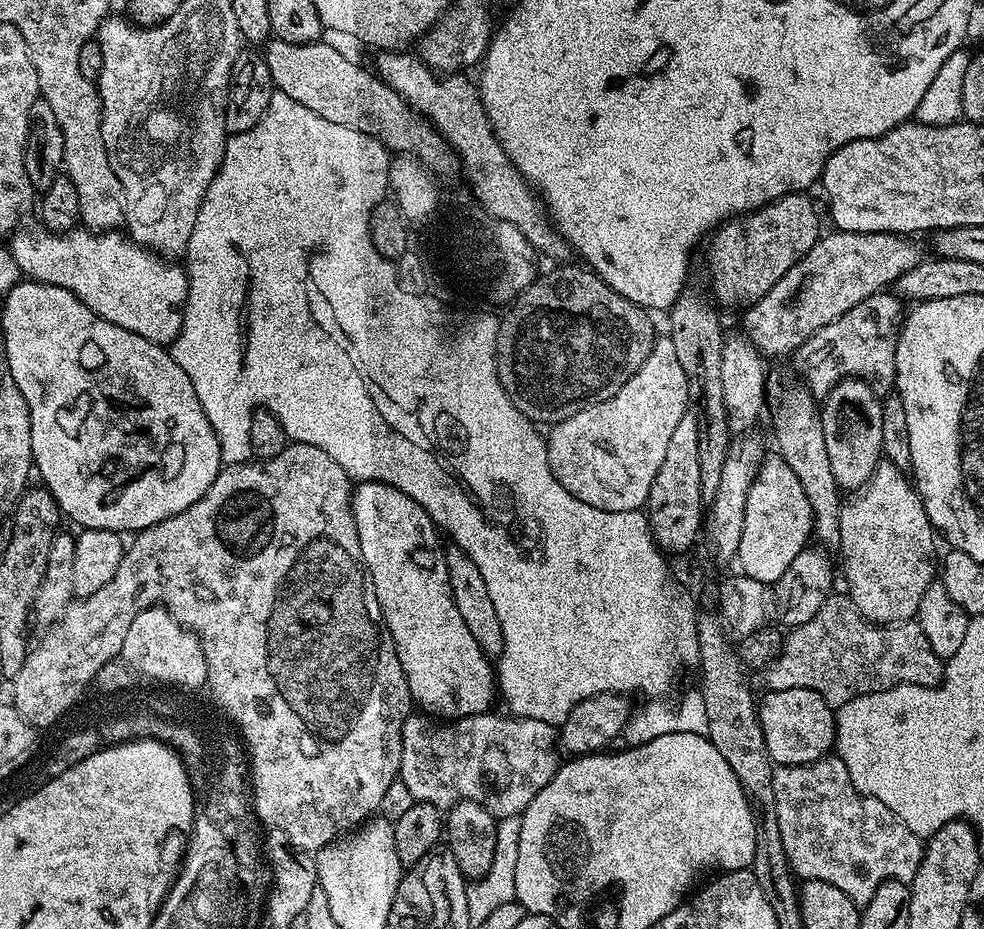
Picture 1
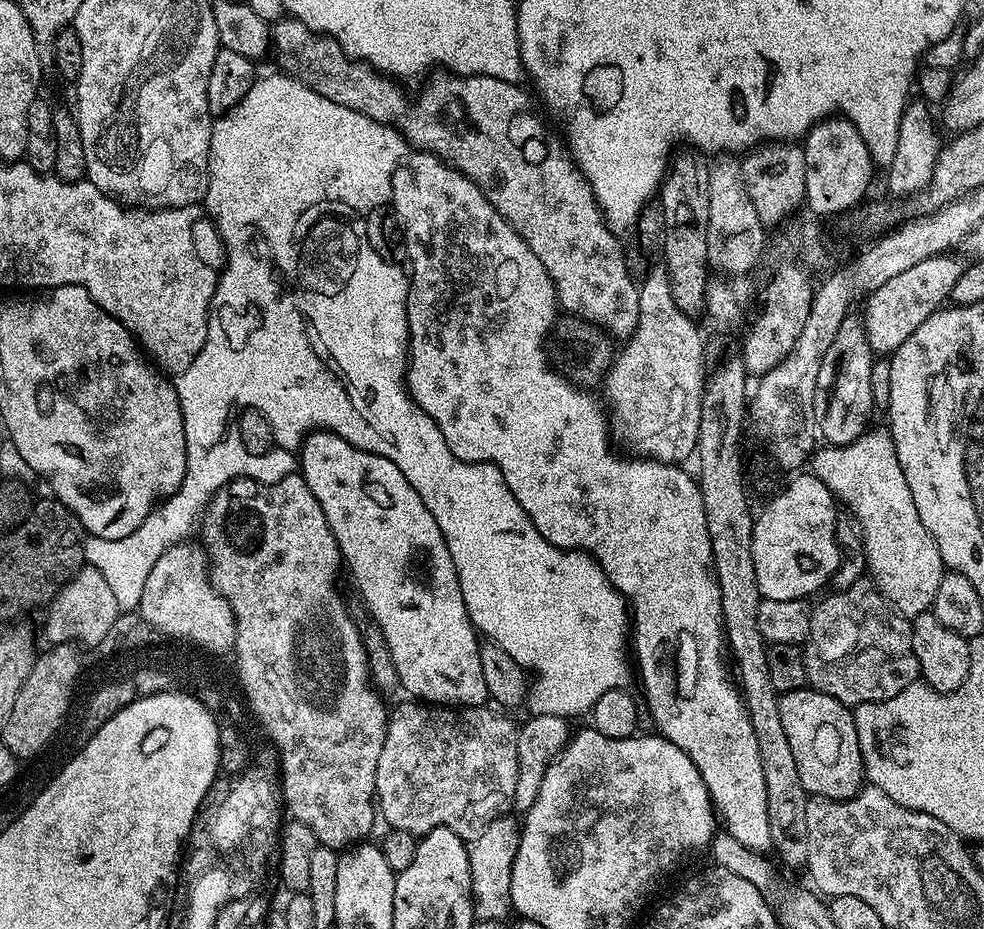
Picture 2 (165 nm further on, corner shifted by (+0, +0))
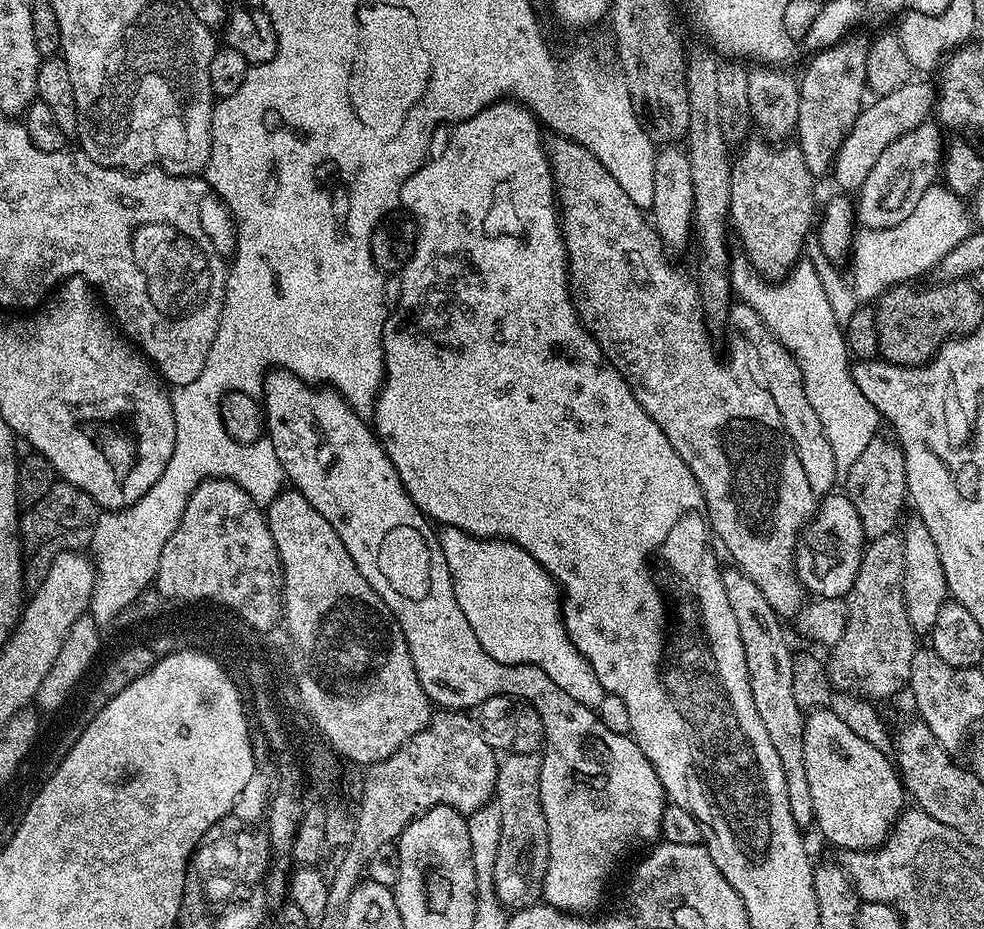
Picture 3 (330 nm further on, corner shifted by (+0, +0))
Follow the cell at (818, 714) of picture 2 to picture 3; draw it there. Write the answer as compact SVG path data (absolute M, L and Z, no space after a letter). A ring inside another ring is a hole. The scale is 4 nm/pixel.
M831 707L809 711L802 734L806 779L810 782L816 815L814 824L839 850L867 852L875 849L891 828L893 831L900 813L905 811L904 782L885 749L876 748L866 738L858 738L846 726L843 715L832 711Z

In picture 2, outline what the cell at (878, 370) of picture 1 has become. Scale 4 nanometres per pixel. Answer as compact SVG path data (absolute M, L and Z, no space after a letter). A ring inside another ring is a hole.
M943 254L926 258L918 262L905 273L895 275L890 282L883 283L878 290L874 290L863 301L864 329L866 338L870 342L873 353L891 354L930 318L930 314L940 311L942 305L951 297L954 282L962 278L966 264L959 255Z

